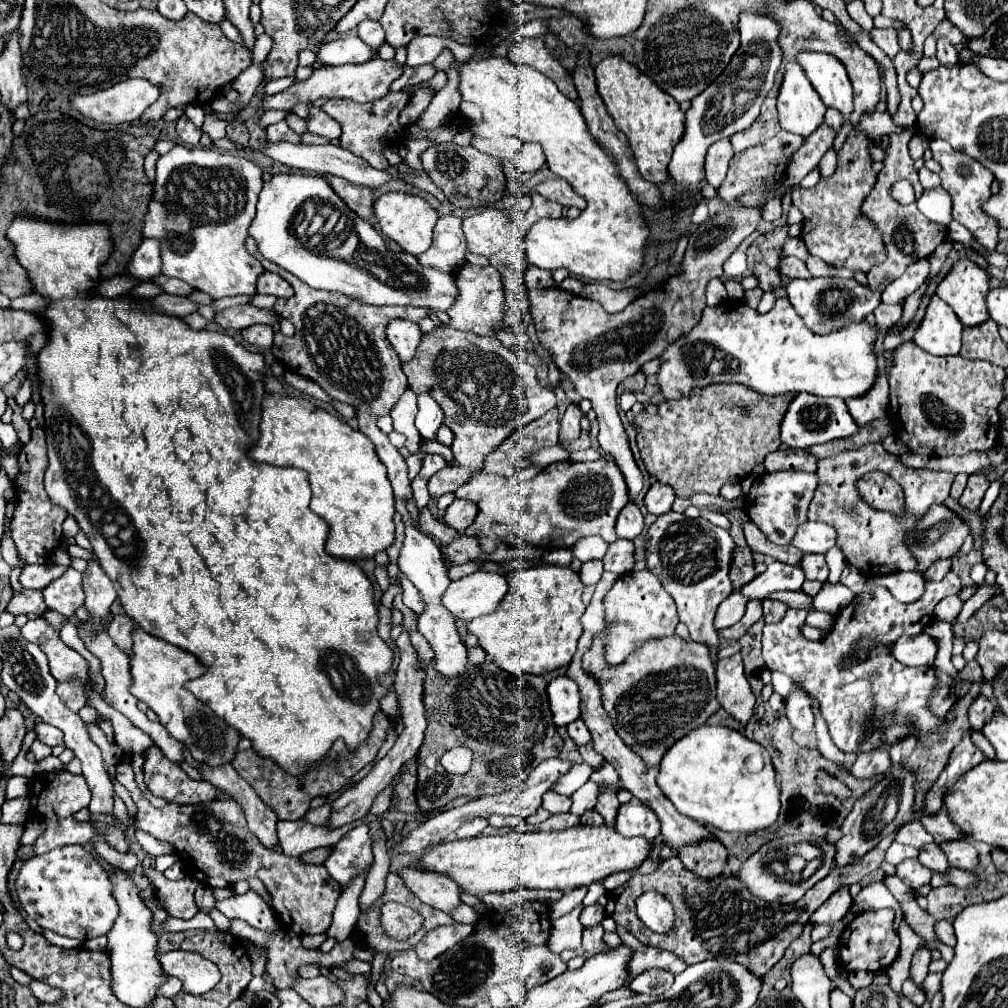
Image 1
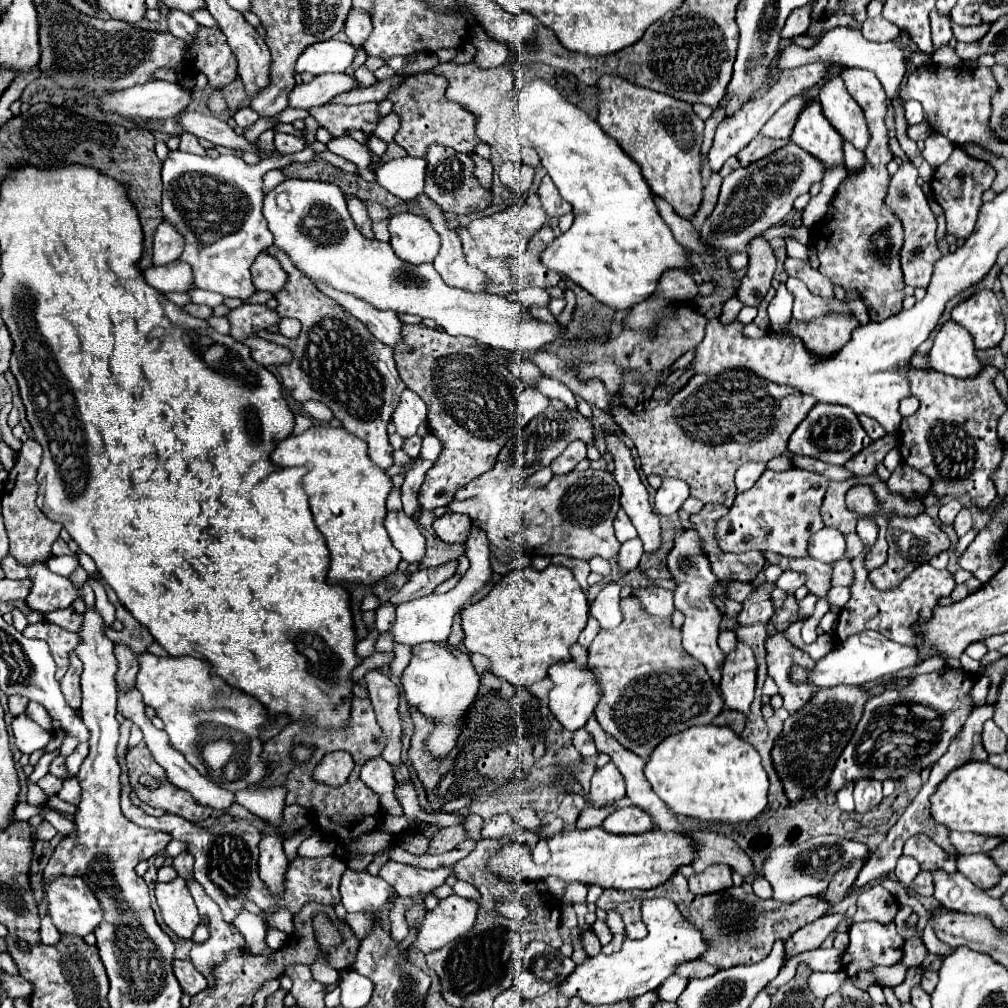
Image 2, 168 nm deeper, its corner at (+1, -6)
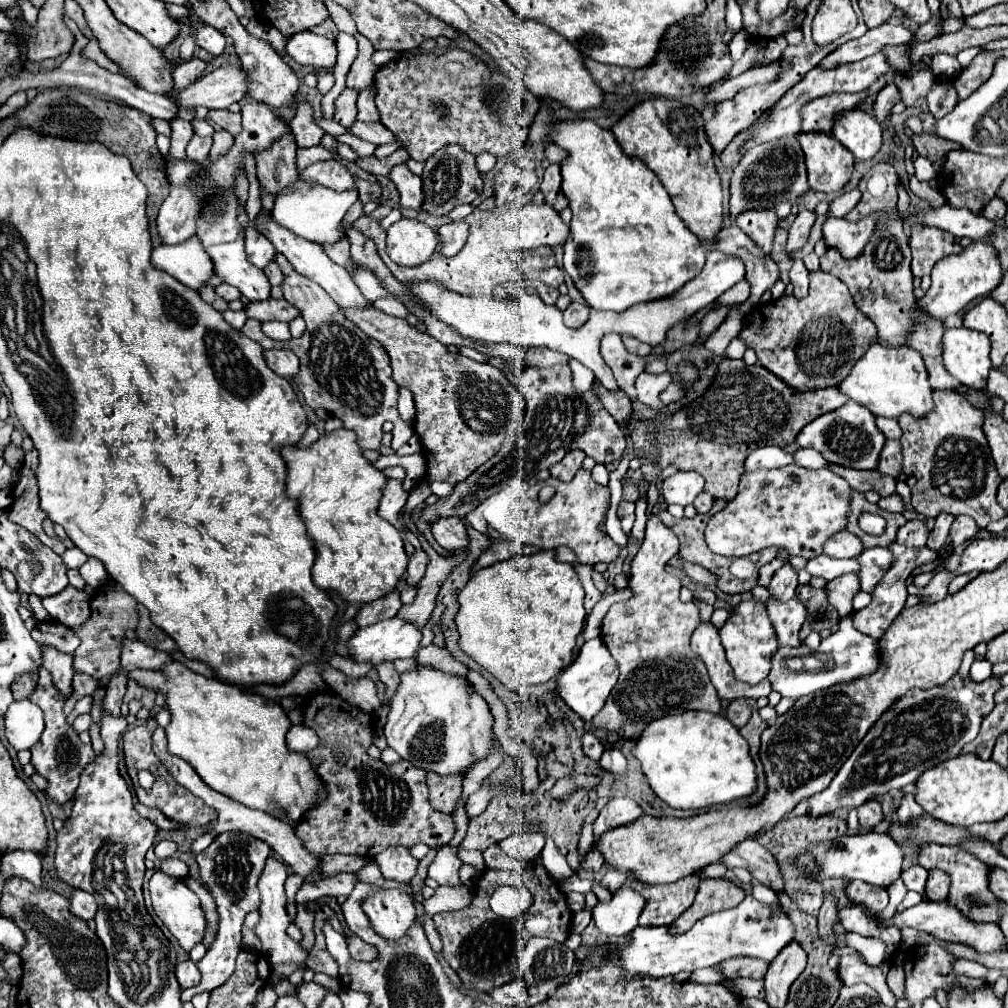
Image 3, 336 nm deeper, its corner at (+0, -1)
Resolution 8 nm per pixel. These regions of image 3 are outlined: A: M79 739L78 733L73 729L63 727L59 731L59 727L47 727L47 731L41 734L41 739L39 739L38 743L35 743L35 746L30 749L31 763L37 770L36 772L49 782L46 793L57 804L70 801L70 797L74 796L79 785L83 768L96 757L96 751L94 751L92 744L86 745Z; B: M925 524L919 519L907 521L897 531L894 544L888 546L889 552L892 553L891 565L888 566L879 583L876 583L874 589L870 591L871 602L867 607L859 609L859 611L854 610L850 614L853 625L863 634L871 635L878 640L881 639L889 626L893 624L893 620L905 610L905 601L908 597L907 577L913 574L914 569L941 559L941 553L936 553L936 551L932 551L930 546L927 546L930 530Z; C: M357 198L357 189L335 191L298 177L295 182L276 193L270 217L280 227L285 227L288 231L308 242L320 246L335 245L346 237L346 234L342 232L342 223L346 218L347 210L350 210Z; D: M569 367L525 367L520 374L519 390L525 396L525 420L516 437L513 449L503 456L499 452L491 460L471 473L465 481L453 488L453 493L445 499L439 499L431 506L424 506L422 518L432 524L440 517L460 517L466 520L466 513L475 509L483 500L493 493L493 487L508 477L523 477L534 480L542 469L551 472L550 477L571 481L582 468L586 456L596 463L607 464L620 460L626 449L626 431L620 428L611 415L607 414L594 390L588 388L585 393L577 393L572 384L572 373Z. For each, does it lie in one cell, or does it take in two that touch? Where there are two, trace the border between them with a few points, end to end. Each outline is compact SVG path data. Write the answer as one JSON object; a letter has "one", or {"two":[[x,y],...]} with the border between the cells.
{"A":"one","B":{"two":[[894,544],[897,543],[909,547],[926,546]]},"C":"one","D":{"two":[[586,455],[578,448],[571,449],[548,469]]}}

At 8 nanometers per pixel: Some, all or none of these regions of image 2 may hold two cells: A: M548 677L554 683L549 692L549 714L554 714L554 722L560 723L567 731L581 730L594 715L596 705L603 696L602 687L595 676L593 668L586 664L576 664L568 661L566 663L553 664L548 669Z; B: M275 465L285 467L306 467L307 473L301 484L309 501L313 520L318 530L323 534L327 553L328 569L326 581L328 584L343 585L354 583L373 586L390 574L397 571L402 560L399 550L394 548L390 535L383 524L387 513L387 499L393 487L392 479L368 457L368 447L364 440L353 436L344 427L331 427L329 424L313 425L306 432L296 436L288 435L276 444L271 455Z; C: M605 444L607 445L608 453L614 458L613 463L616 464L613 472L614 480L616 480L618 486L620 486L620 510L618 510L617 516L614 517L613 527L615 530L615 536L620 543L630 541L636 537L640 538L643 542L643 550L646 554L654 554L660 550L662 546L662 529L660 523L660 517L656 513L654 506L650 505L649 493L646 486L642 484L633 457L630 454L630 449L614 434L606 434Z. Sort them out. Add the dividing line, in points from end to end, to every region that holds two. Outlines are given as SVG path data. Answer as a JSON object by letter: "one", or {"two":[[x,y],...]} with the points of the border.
{"A":"one","B":"one","C":{"two":[[621,507],[636,530],[637,536]]}}

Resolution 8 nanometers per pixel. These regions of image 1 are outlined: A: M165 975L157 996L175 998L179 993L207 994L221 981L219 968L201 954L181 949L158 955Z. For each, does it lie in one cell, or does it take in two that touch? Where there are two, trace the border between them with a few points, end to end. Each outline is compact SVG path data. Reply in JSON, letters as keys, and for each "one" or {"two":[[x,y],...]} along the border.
{"A":{"two":[[165,976],[167,974],[173,975],[181,983],[182,992]]}}

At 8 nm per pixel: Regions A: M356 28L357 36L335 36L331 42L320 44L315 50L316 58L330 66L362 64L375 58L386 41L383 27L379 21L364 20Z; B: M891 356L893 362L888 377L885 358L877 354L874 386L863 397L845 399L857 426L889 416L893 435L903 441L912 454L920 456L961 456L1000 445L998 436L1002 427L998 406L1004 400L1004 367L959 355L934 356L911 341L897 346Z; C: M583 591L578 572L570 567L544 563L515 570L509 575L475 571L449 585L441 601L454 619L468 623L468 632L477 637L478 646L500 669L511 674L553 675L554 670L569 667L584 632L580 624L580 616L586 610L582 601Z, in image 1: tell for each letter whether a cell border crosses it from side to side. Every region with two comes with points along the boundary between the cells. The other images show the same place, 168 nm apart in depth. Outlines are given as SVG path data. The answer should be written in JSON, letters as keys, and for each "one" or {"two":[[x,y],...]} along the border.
{"A":{"two":[[358,34],[367,43],[376,51]]},"B":{"two":[[888,377],[888,396],[889,415]]},"C":{"two":[[506,575],[508,590],[498,606],[490,613],[478,615],[468,623]]}}

